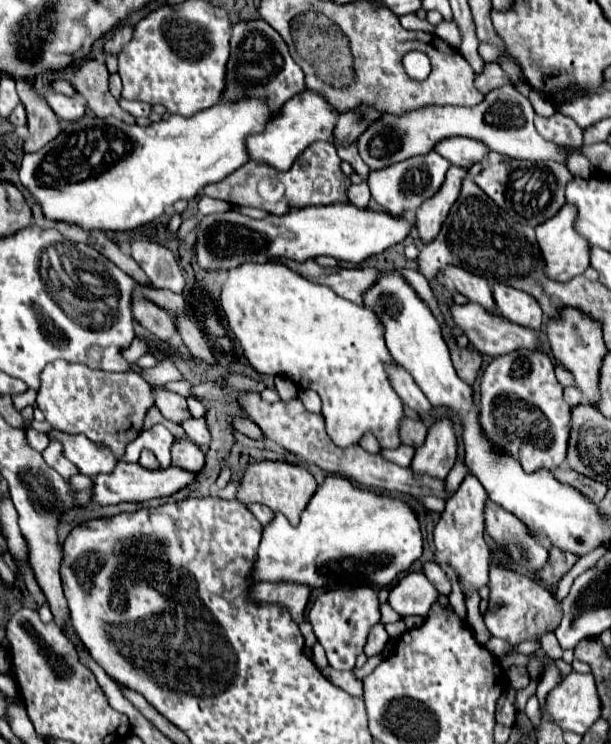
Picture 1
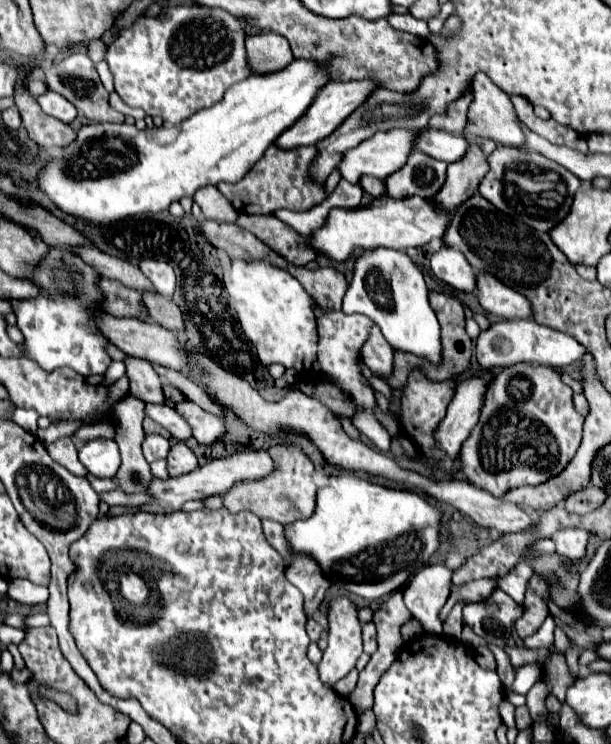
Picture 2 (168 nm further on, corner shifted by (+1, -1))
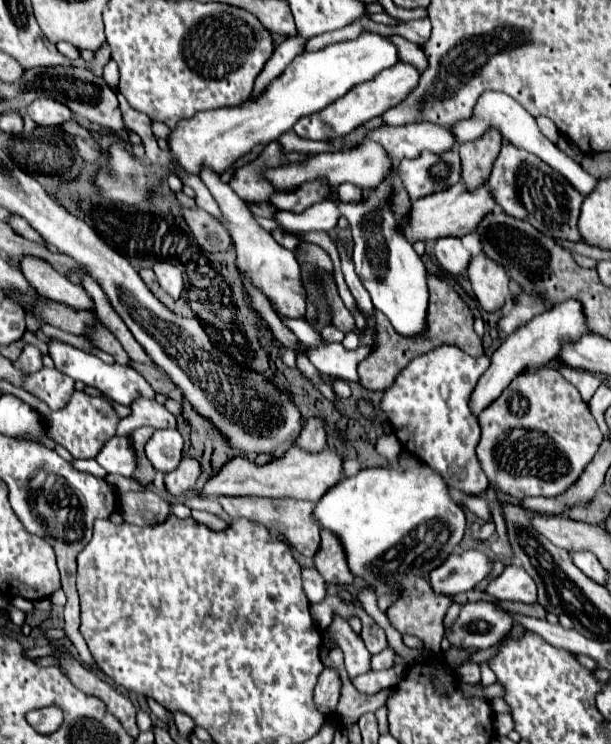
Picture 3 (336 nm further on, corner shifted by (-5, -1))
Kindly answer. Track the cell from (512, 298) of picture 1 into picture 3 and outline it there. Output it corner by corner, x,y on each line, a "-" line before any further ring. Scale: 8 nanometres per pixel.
476,255
470,259
466,275
472,283
474,295
480,301
484,311
496,311
502,309
508,299
512,297
510,293
510,279
500,263
494,263
486,255

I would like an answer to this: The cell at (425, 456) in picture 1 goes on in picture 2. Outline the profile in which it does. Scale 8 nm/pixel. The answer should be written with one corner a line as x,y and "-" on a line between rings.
486,373
484,377
468,379
456,387
448,411
434,431
436,447
446,451
450,459
458,457
462,443
470,435
472,427
478,423
480,407
490,381
492,381
492,373

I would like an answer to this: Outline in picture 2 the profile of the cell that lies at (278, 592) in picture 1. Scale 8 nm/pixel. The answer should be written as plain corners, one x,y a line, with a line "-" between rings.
304,555
294,557
292,563
286,567
284,575
294,587
298,587
302,591
306,617
312,617
314,611
318,611
318,607
324,599
324,593
330,587
330,581
322,575
320,567

